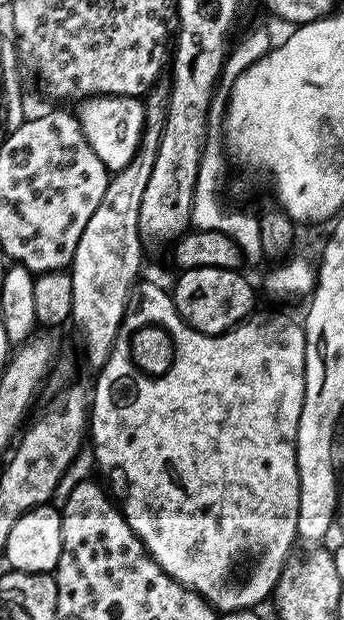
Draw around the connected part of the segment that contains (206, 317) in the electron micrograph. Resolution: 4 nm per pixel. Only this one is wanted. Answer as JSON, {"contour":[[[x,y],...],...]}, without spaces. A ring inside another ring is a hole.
{"contour":[[[193,268],[184,270],[173,287],[175,308],[190,327],[207,335],[222,335],[236,323],[242,323],[252,314],[255,291],[251,283],[238,270],[229,268]]]}

